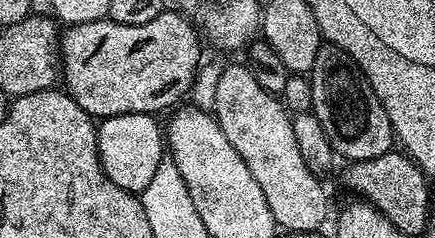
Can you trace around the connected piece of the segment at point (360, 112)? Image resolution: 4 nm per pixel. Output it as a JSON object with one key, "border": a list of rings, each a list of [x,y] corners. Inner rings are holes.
{"border":[[[333,45],[322,46],[316,53],[316,61],[312,61],[308,78],[312,85],[312,113],[320,121],[320,125],[324,125],[324,133],[328,133],[328,141],[341,158],[343,155],[346,161],[371,159],[388,153],[395,146],[394,130],[388,121],[388,113],[384,113],[384,105],[380,105],[366,76],[354,64],[354,59],[348,57],[348,53]]]}

